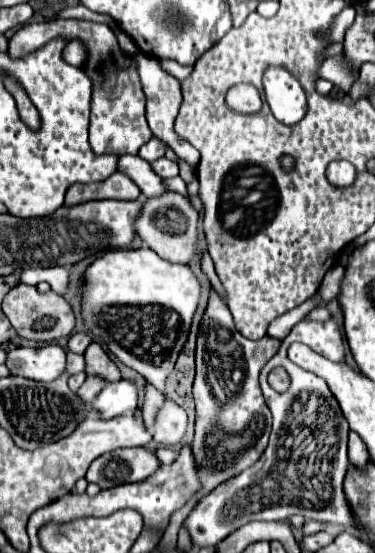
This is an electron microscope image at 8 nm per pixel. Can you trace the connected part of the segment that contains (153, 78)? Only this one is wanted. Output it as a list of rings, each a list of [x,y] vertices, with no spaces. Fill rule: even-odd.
[[[138,52],[136,56],[136,62],[138,62],[138,72],[140,72],[140,80],[142,80],[142,88],[144,88],[144,94],[148,98],[148,104],[146,104],[146,118],[148,118],[148,124],[150,124],[150,130],[156,138],[164,140],[180,160],[188,162],[192,168],[196,168],[198,164],[198,152],[184,140],[180,140],[174,132],[174,118],[178,114],[178,108],[180,108],[180,102],[182,102],[182,92],[180,92],[180,82],[170,76],[168,72],[164,72],[160,68],[160,62],[152,56],[144,56],[142,52]]]

